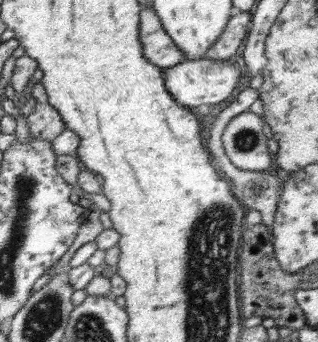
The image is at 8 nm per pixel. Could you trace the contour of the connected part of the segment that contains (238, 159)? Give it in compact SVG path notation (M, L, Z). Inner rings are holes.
M246 110L234 116L224 130L222 140L225 150L232 163L244 171L272 171L273 165L276 163L274 161L276 156L272 153L269 139L264 133L264 122L266 122L264 117Z

